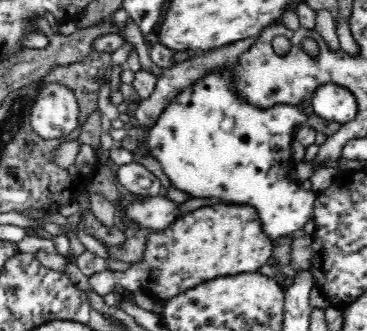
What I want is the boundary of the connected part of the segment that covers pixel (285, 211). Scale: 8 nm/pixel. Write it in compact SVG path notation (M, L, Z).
M235 62L231 65L226 65L225 67L218 67L217 69L211 70L209 73L205 74L205 77L199 78L194 85L186 87L181 90L175 97L166 105L166 108L159 114L158 120L154 122L152 129L142 129L141 126L137 126L138 133L136 137L139 140L138 149L140 146L147 146L149 152L144 154L146 157L153 156L160 162L164 173L171 181L171 184L176 187L176 189L188 194L192 198L208 198L214 202L226 203L226 204L238 204L239 206L254 206L255 210L260 216L260 221L262 221L262 231L270 237L270 241L274 242L280 237L290 235L295 230L300 230L304 228L308 219L313 217L314 202L318 196L318 193L314 191L306 191L302 189L301 184L297 182L291 182L289 180L290 172L293 171L295 167L295 160L292 154L292 144L296 139L295 129L301 124L306 124L307 112L302 111L301 107L290 105L290 103L278 103L277 105L272 105L271 107L258 107L252 105L252 103L246 101L244 97L240 97L240 93L232 87L232 75L230 72L234 70Z

